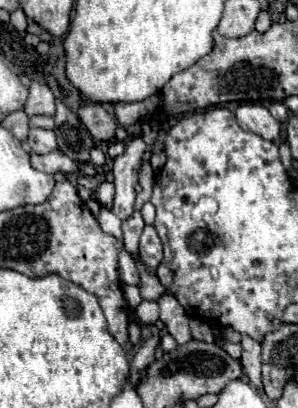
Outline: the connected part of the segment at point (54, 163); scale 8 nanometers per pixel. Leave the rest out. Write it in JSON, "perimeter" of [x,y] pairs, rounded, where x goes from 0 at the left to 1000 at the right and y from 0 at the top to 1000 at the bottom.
{"perimeter":[[[174,370],[174,375],[154,375],[154,380],[121,380],[107,375],[101,380],[107,390],[107,409],[121,409],[128,419],[148,419],[148,424],[268,424],[268,409],[255,404],[255,395],[242,395],[235,385],[221,385],[215,375],[201,370]]]}

